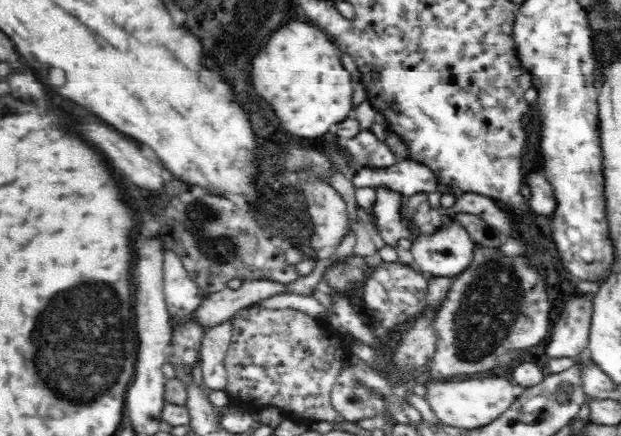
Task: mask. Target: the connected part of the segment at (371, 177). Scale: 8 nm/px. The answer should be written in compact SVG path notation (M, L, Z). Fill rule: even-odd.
M413 160L400 161L386 170L360 168L356 172L351 179L357 188L388 186L406 198L416 193L440 193L436 172Z

